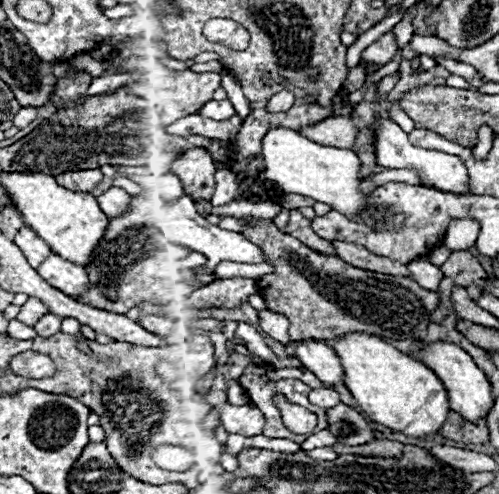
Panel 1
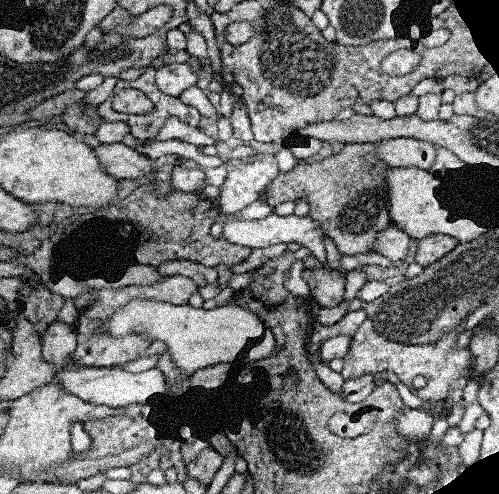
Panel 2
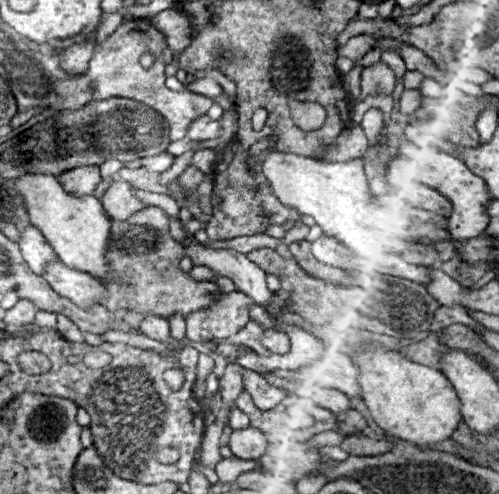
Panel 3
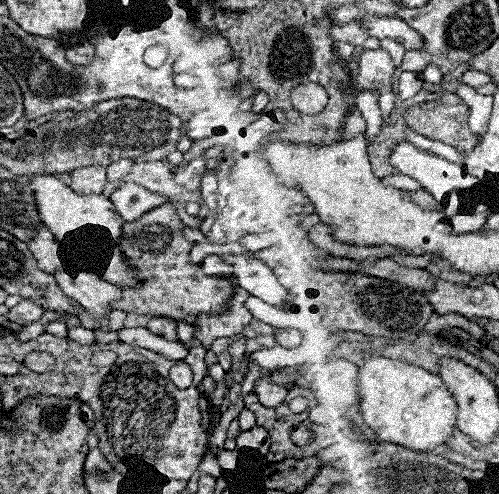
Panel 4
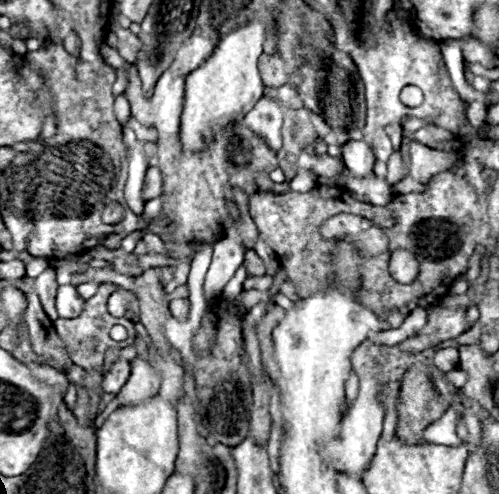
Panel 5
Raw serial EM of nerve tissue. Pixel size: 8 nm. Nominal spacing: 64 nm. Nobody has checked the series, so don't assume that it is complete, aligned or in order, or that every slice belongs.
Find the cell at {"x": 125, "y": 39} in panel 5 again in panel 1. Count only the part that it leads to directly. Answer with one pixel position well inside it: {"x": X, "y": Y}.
{"x": 33, "y": 310}

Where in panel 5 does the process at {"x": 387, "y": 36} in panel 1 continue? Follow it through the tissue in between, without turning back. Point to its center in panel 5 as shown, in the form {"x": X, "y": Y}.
{"x": 442, "y": 326}

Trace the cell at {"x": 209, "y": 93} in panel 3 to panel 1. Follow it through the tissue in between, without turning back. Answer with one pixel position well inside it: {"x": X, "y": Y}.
{"x": 210, "y": 67}

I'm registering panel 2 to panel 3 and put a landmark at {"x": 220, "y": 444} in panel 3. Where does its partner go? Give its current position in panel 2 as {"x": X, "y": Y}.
{"x": 196, "y": 65}

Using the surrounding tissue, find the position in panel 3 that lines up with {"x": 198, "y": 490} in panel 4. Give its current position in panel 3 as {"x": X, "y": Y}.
{"x": 192, "y": 492}

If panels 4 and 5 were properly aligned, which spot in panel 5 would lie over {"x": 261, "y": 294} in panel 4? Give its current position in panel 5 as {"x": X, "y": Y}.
{"x": 213, "y": 266}

